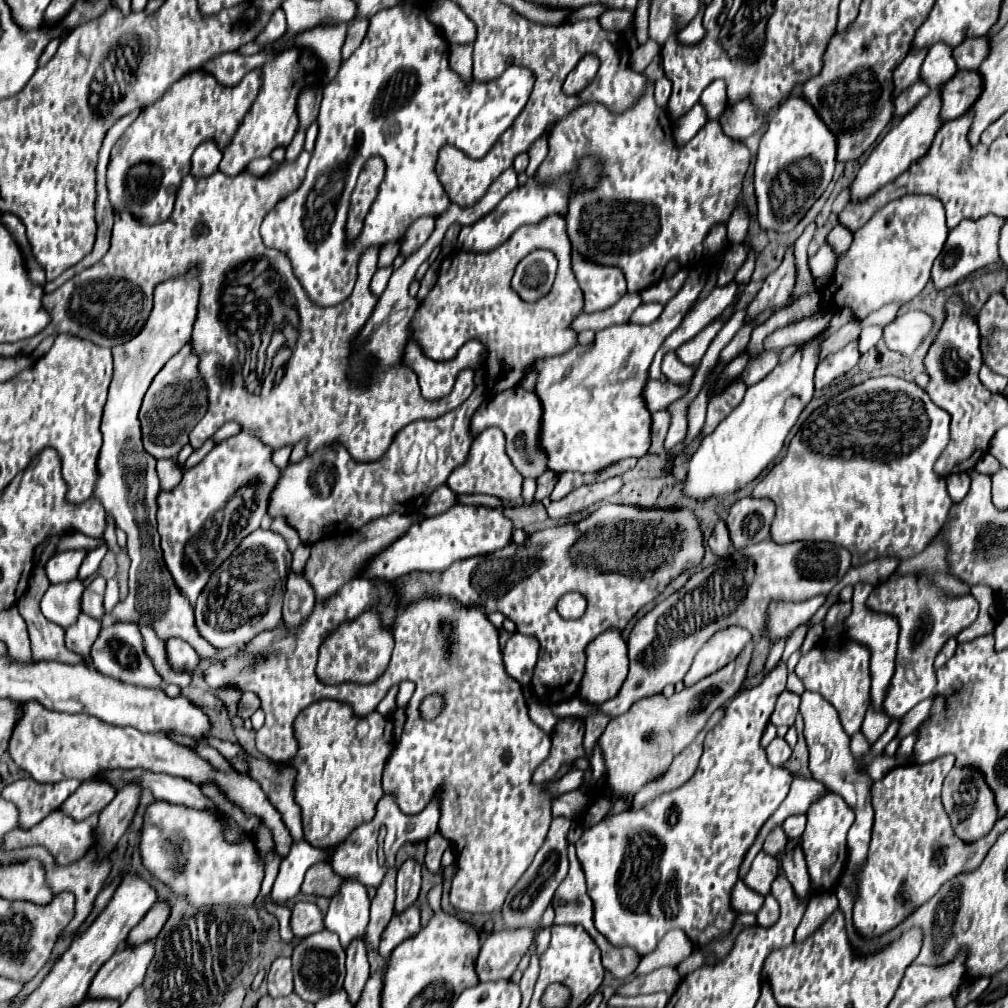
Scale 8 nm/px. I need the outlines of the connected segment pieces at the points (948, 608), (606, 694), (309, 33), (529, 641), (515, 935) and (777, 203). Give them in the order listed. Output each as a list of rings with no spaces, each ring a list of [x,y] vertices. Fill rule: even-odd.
[[[891,576],[887,582],[883,582],[871,592],[867,602],[871,610],[893,614],[899,618],[901,624],[895,676],[885,698],[885,714],[889,718],[901,718],[915,704],[935,694],[937,678],[933,660],[951,636],[957,636],[961,630],[975,622],[979,604],[971,594],[963,598],[945,596],[937,588],[933,588],[929,580],[915,576]]]
[[[619,628],[605,630],[601,636],[589,642],[589,646],[585,648],[585,654],[587,654],[587,668],[579,688],[579,696],[585,702],[605,702],[607,698],[613,698],[619,692],[619,686],[625,682],[627,670],[629,670],[627,644],[623,640],[623,632]]]
[[[347,22],[333,24],[333,26],[317,26],[311,30],[305,30],[297,38],[297,46],[311,46],[313,52],[319,56],[323,72],[337,74],[341,66],[341,48],[347,36]]]
[[[515,632],[503,650],[503,662],[507,664],[507,672],[521,686],[527,686],[531,682],[537,656],[539,656],[539,640],[535,636],[525,636],[521,632]]]
[[[501,930],[491,934],[477,956],[475,972],[479,982],[495,982],[511,978],[521,956],[529,950],[533,930]]]
[[[801,94],[789,96],[773,114],[761,138],[755,162],[755,194],[759,224],[769,232],[791,232],[819,200],[833,178],[837,138]]]

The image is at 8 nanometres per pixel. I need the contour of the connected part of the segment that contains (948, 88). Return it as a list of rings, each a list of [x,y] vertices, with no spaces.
[[[959,70],[955,78],[947,80],[941,88],[941,118],[943,122],[955,120],[967,112],[975,96],[979,96],[981,78],[979,72]]]

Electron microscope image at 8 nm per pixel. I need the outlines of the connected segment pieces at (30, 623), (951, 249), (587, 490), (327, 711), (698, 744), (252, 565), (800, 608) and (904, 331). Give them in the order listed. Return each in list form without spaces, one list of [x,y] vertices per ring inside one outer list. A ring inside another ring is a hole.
[[[45,564],[33,566],[29,588],[25,596],[17,602],[19,613],[27,624],[31,648],[33,648],[33,660],[37,662],[57,660],[65,664],[85,664],[85,660],[79,654],[67,650],[65,640],[63,640],[65,630],[49,622],[47,618],[43,618],[41,614],[39,602],[43,598],[43,592],[49,588],[49,584],[51,582],[45,576]]]
[[[983,216],[979,220],[963,220],[957,228],[953,228],[949,232],[949,238],[945,242],[943,252],[939,254],[939,258],[933,264],[931,270],[931,280],[935,284],[937,290],[949,288],[953,284],[957,284],[959,280],[967,278],[971,272],[999,260],[997,254],[997,238],[999,238],[999,226],[1003,226],[1003,218],[999,216]]]
[[[609,478],[605,482],[595,482],[595,484],[587,484],[587,486],[581,486],[577,490],[573,490],[571,494],[567,494],[565,498],[557,500],[557,502],[551,502],[547,512],[551,518],[559,520],[559,518],[565,518],[565,516],[571,516],[575,512],[581,512],[581,510],[587,510],[589,506],[613,496],[619,488],[621,488],[621,478]]]
[[[319,700],[307,706],[295,720],[295,736],[299,738],[299,754],[289,760],[289,764],[297,768],[295,802],[301,808],[305,840],[319,848],[339,844],[339,840],[345,840],[357,826],[375,816],[375,804],[383,796],[383,766],[393,750],[393,724],[379,712],[369,714],[369,718],[357,718],[353,716],[349,704],[341,704],[337,700]]]
[[[717,708],[717,710],[713,712],[713,716],[709,718],[707,726],[699,732],[699,736],[691,742],[691,746],[687,746],[687,748],[671,762],[667,774],[663,774],[663,778],[651,782],[651,786],[645,786],[643,790],[639,790],[639,792],[635,794],[631,808],[635,808],[635,810],[643,808],[649,800],[655,800],[655,798],[661,796],[661,794],[667,794],[667,792],[671,792],[671,790],[683,786],[683,784],[695,774],[697,764],[699,764],[699,758],[701,758],[701,754],[703,754],[705,734],[723,718],[723,714],[725,714],[723,708]]]
[[[255,530],[243,542],[235,548],[231,558],[227,558],[209,578],[207,586],[201,590],[197,602],[195,602],[195,626],[199,634],[211,642],[215,648],[229,648],[229,646],[243,646],[251,638],[255,638],[259,632],[271,630],[281,622],[281,604],[285,594],[285,582],[287,574],[291,570],[291,552],[287,550],[287,544],[283,536],[275,530]]]
[[[815,596],[805,602],[775,602],[769,610],[769,636],[779,640],[793,632],[797,626],[805,624],[823,604],[827,596]]]
[[[913,310],[889,322],[885,326],[883,338],[891,350],[911,356],[921,346],[923,338],[931,332],[931,328],[933,328],[933,318],[925,312]]]

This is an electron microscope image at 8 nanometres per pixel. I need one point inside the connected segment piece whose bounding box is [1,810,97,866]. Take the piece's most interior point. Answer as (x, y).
(68, 840)

